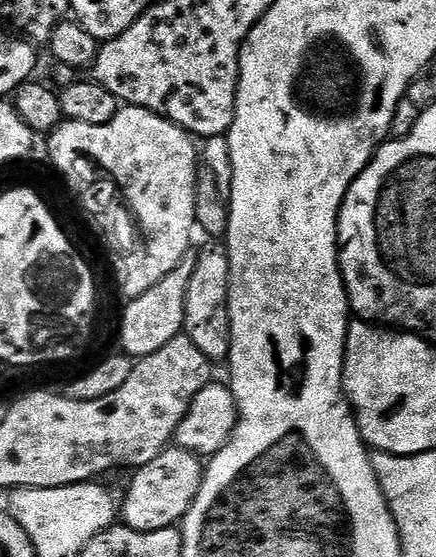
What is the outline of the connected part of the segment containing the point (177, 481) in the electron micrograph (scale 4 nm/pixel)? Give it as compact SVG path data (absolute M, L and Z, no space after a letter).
M173 444L151 464L136 467L133 479L125 490L125 499L119 502L119 518L124 525L139 532L155 532L168 526L177 526L191 508L201 487L203 462L200 457Z

